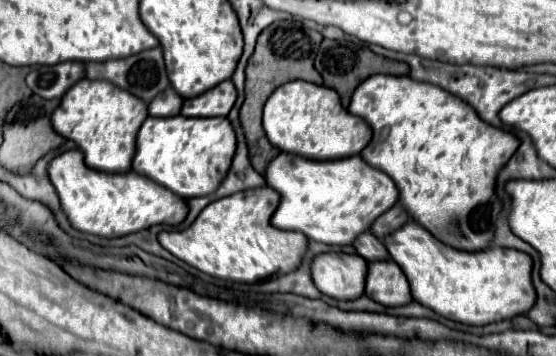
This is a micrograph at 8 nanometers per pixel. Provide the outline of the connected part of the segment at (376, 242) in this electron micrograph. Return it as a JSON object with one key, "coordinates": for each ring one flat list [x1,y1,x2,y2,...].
{"coordinates":[[371,232,361,234,353,242,353,246,355,246,357,254,361,254,369,262,373,262,373,260,389,260,389,254,387,254,385,244,377,236,371,236]]}

